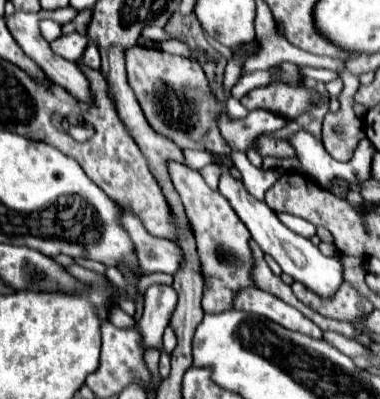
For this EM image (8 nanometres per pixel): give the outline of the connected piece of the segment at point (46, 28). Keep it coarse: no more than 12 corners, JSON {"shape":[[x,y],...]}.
{"shape":[[41,21],[41,35],[53,41],[61,35],[61,25],[51,21]]}

